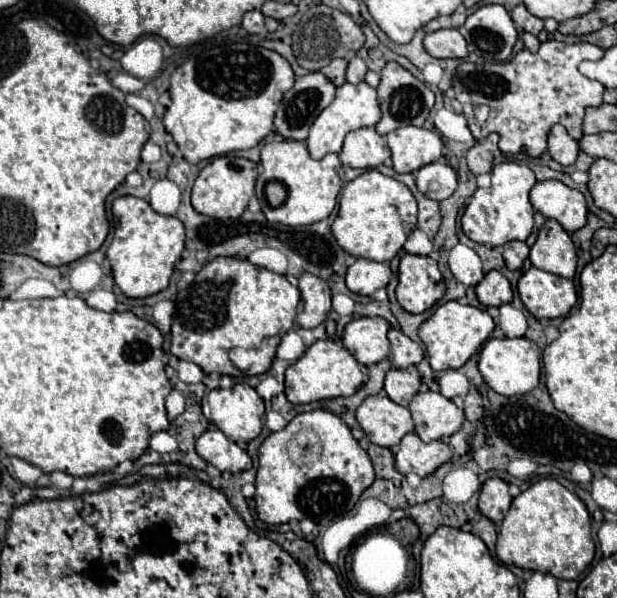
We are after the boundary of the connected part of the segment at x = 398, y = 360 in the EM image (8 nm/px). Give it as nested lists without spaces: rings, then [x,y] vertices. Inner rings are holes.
[[[390,329],[388,331],[388,339],[390,339],[390,363],[396,369],[404,369],[410,365],[418,365],[424,359],[424,349],[414,343],[410,337],[406,337],[402,331],[398,329]]]

